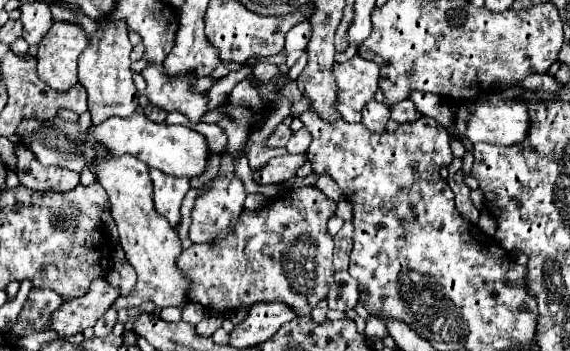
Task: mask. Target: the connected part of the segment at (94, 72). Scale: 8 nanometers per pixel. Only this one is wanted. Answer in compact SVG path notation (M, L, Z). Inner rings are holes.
M109 21L105 29L99 27L97 35L89 37L89 47L79 57L79 83L89 93L89 113L93 125L107 121L109 117L131 117L139 105L139 93L131 77L131 53L133 45L127 37L125 21Z

